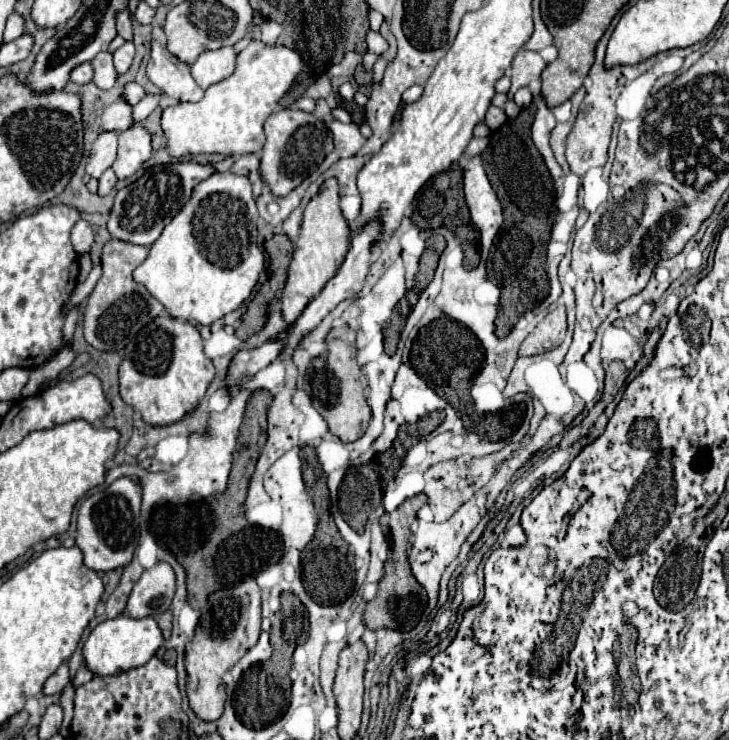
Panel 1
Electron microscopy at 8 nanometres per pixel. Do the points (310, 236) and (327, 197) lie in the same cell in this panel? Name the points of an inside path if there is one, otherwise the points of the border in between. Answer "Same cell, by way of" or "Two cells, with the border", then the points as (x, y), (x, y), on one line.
Same cell, by way of (320, 217)

